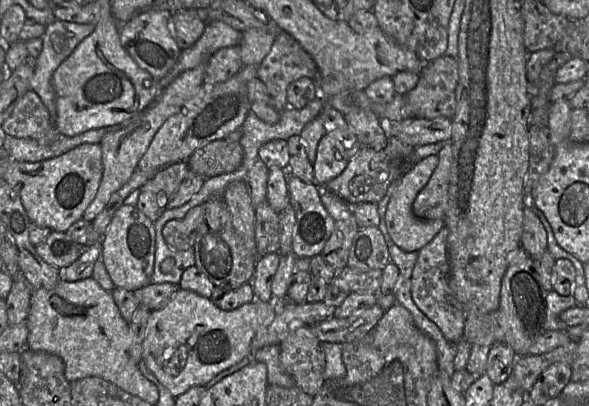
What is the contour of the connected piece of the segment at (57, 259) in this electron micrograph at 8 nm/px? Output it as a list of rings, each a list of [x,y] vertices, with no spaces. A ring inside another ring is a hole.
[[[52,231],[43,243],[35,246],[35,249],[47,264],[66,268],[82,255],[85,248],[66,233]]]

